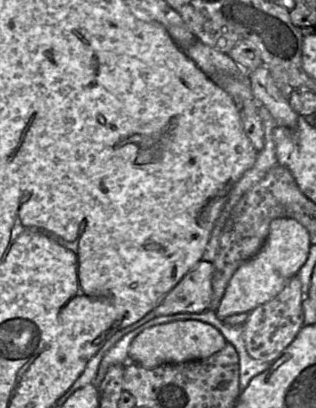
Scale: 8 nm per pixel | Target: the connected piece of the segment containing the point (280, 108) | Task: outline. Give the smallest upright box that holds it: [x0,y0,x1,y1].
[248,66,299,128]

